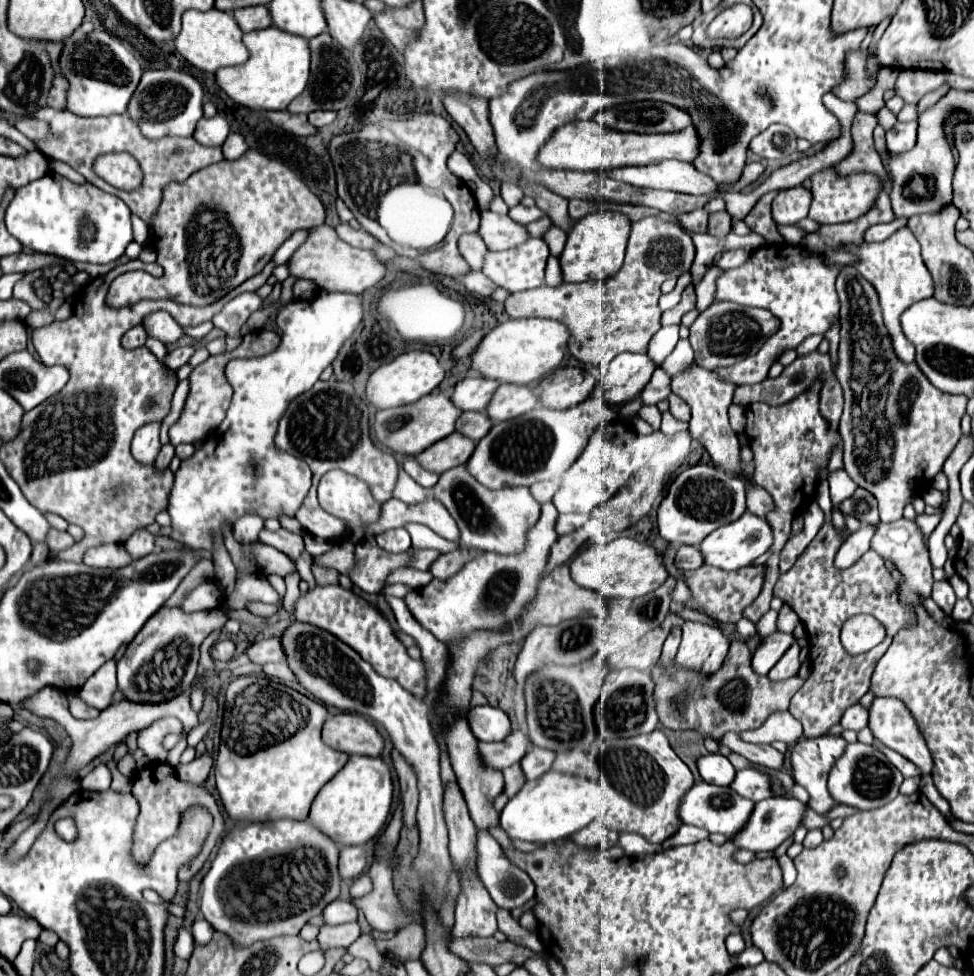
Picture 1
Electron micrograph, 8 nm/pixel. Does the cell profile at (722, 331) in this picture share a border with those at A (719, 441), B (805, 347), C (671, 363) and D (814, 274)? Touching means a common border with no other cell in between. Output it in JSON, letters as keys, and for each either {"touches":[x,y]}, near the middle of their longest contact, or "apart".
{"A":{"touches":[702,366]},"B":"apart","C":{"touches":[692,349]},"D":{"touches":[766,338]}}

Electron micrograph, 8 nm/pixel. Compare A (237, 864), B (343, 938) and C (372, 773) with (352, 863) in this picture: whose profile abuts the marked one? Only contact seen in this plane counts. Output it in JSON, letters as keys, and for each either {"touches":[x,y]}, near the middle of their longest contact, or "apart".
{"A":{"touches":[338,866]},"B":"apart","C":{"touches":[353,845]}}

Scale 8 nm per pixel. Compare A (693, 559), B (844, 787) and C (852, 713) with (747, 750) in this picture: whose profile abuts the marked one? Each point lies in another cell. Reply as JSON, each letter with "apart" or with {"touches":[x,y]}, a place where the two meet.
{"A":"apart","B":"apart","C":"apart"}

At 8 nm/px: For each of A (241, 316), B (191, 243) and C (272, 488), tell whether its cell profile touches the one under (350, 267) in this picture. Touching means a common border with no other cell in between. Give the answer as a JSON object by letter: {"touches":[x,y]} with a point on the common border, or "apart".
{"A":"apart","B":{"touches":[317,225]},"C":{"touches":[343,291]}}

